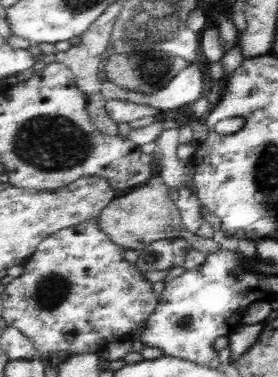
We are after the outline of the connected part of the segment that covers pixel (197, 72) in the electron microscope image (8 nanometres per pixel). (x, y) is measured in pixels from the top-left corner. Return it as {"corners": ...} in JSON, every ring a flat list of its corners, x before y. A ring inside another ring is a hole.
{"corners":[[194,64,182,66,182,70,178,70,176,77,172,78,167,87,152,94,126,91,105,79,101,93,106,101,116,99,166,111,194,103,207,90,207,75]]}

